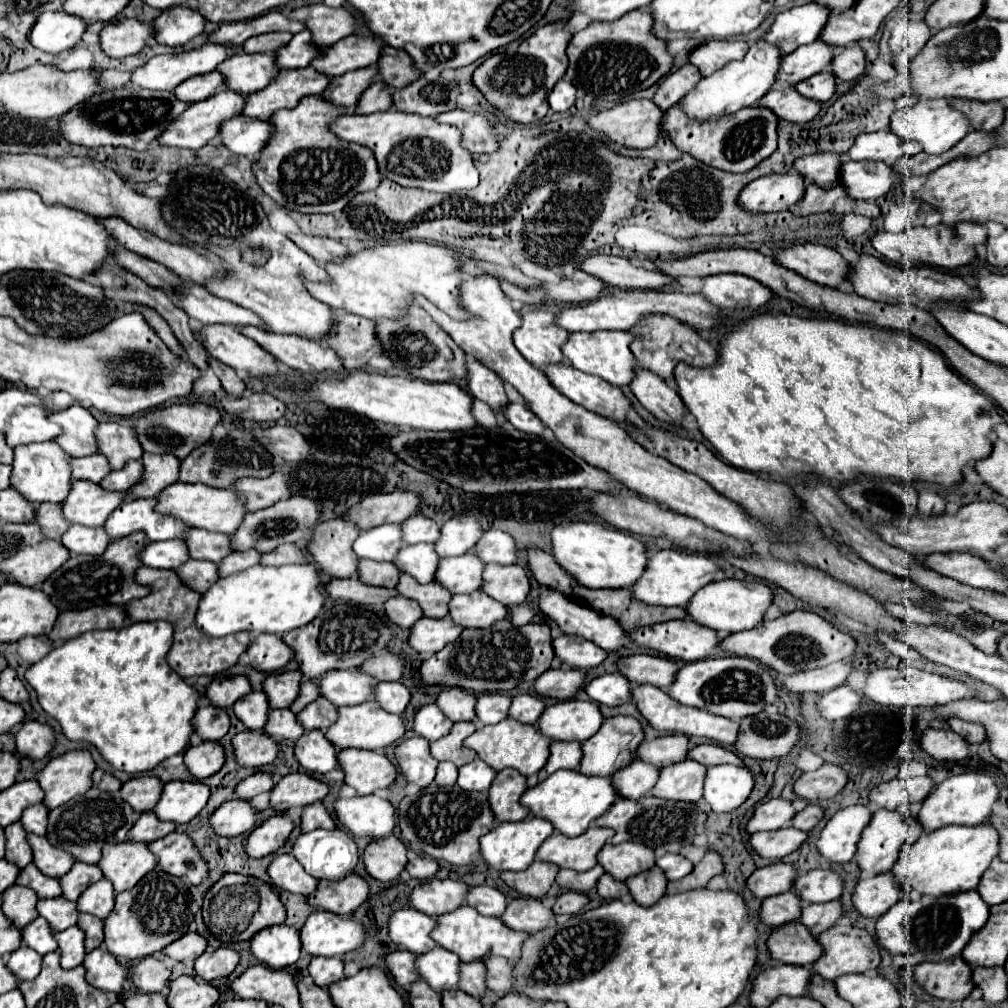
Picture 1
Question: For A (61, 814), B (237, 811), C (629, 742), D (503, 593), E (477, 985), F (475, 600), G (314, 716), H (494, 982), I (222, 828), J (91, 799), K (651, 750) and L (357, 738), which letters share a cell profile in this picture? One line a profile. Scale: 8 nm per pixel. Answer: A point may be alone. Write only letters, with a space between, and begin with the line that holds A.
A J
B I
C
D
E
F
G
H
K
L

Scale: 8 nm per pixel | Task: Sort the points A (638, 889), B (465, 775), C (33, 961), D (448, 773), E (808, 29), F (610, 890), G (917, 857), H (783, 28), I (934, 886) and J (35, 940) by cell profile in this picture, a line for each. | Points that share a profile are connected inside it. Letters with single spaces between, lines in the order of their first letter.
A
B
C
D
E H
F
G I
J

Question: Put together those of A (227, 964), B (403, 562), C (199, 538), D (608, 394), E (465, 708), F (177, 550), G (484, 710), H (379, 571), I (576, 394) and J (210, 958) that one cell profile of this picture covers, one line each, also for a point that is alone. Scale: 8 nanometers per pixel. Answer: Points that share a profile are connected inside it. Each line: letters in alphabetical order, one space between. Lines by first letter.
A J
B
C
D I
E
F
G
H

